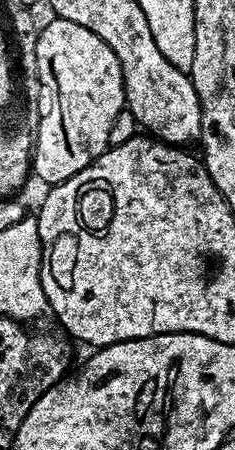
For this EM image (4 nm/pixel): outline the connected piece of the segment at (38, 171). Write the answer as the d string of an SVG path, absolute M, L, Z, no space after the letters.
M56 19L40 29L36 66L41 95L34 136L32 172L53 186L80 174L107 148L113 122L126 108L122 67L112 50L92 30Z

